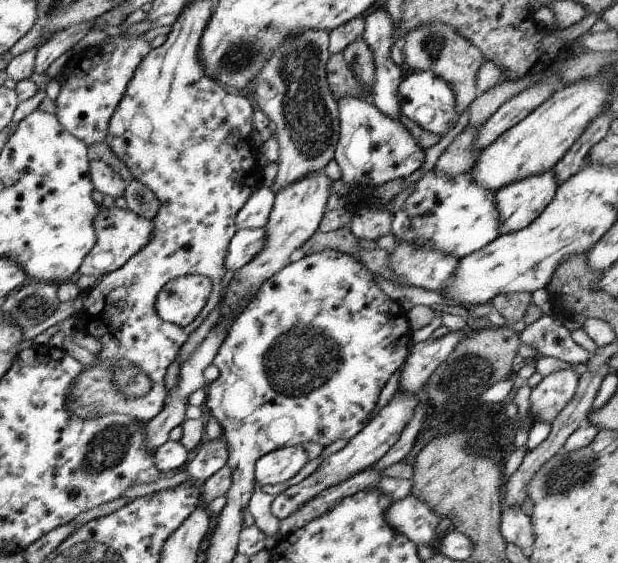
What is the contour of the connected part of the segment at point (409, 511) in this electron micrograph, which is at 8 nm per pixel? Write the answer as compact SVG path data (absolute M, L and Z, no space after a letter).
M411 495L395 500L386 512L385 520L417 546L435 545L442 536L437 531L441 519L423 499Z

